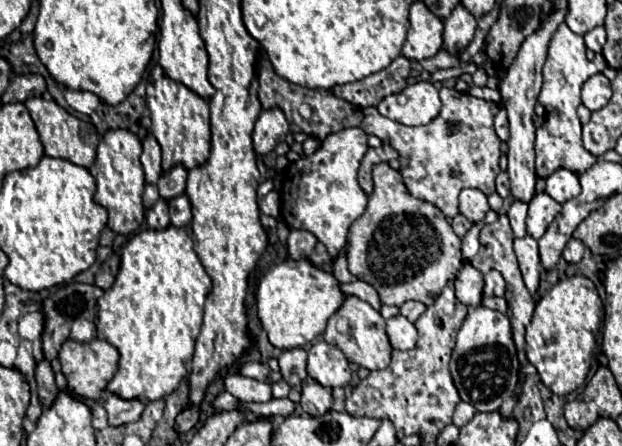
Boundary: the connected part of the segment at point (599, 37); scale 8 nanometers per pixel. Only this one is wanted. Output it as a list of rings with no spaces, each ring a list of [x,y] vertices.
[[[600,25],[600,27],[592,29],[592,31],[588,31],[584,35],[584,41],[586,41],[586,47],[588,49],[592,49],[594,53],[600,53],[602,51],[602,45],[606,43],[606,31],[604,31],[604,27]]]

